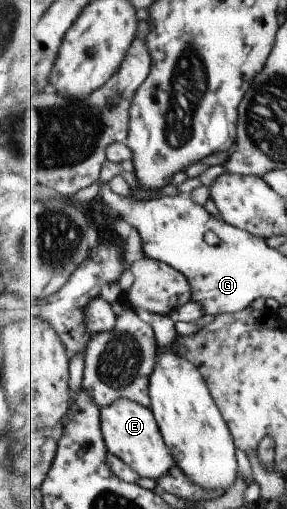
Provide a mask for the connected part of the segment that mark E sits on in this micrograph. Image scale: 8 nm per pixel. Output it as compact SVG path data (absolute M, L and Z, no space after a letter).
M116 399L101 409L101 430L109 453L120 457L141 477L158 481L176 465L171 448L163 438L155 412L133 399Z

